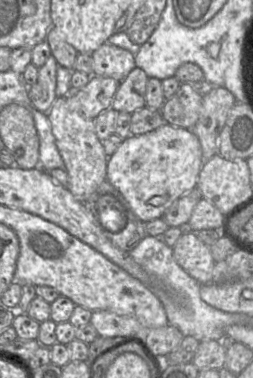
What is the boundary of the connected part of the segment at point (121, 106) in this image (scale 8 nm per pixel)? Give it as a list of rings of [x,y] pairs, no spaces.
[[[135,67],[120,82],[115,93],[111,108],[117,112],[134,113],[146,106],[145,93],[149,77],[140,68]]]

